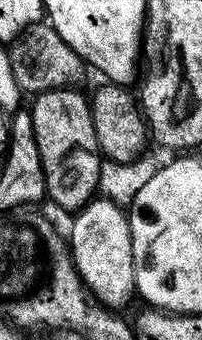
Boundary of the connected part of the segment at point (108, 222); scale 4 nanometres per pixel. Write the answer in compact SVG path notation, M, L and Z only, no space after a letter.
M94 198L72 217L73 225L67 231L73 265L92 299L102 308L121 310L129 299L134 299L135 262L131 250L129 219L122 207L106 198Z

